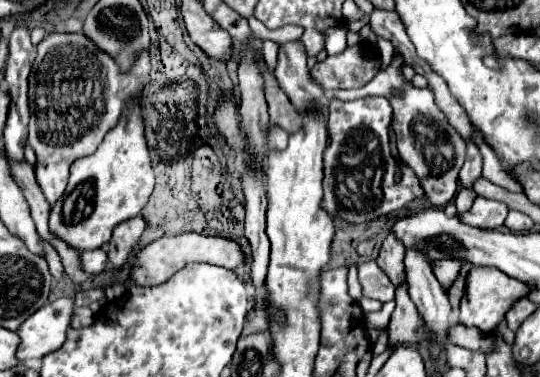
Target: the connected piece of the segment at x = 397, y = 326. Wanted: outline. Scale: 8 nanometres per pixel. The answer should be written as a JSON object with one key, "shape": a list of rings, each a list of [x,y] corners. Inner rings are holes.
{"shape":[[[402,283],[396,287],[396,309],[390,319],[390,345],[392,343],[414,343],[414,341],[426,341],[428,333],[424,333],[424,321],[420,321],[420,315],[416,313],[416,307],[412,305],[412,299],[408,297],[408,285]]]}

